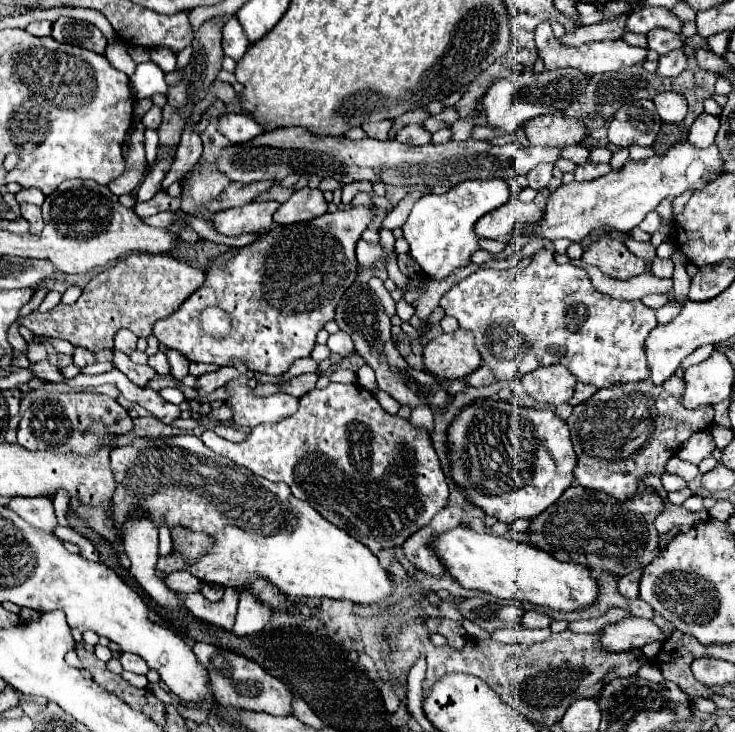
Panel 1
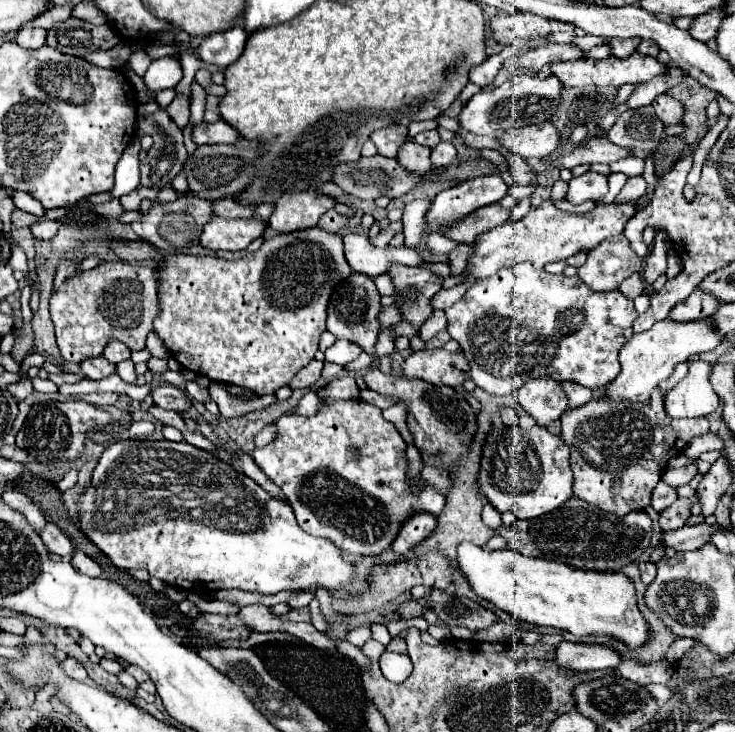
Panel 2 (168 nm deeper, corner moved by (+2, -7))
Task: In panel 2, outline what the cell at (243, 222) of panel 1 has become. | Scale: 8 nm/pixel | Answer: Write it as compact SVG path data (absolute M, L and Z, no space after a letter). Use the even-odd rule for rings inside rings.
M213 217L201 233L199 245L209 251L243 251L247 245L261 237L265 225L251 217L251 219L223 219Z

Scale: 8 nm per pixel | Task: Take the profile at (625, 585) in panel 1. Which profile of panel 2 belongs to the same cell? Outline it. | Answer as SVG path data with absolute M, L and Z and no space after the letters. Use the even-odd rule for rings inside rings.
M651 561L641 563L639 569L641 569L641 581L643 581L645 585L649 585L649 583L655 579L655 575L657 575L657 567L655 567Z

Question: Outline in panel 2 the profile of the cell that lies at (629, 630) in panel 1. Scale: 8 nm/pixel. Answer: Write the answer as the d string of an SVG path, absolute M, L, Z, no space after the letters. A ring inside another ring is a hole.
M561 641L555 647L555 659L565 669L573 671L597 671L597 669L611 669L621 663L621 657L603 645L581 645Z

